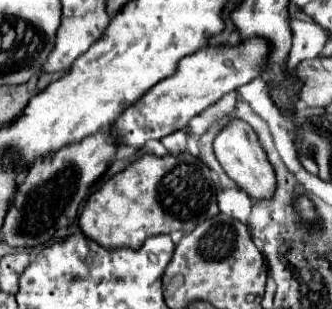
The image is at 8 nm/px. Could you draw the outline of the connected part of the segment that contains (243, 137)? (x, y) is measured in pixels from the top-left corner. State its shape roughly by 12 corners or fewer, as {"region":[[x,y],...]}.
{"region":[[245,121],[213,143],[223,171],[249,197],[271,199],[275,171]]}

